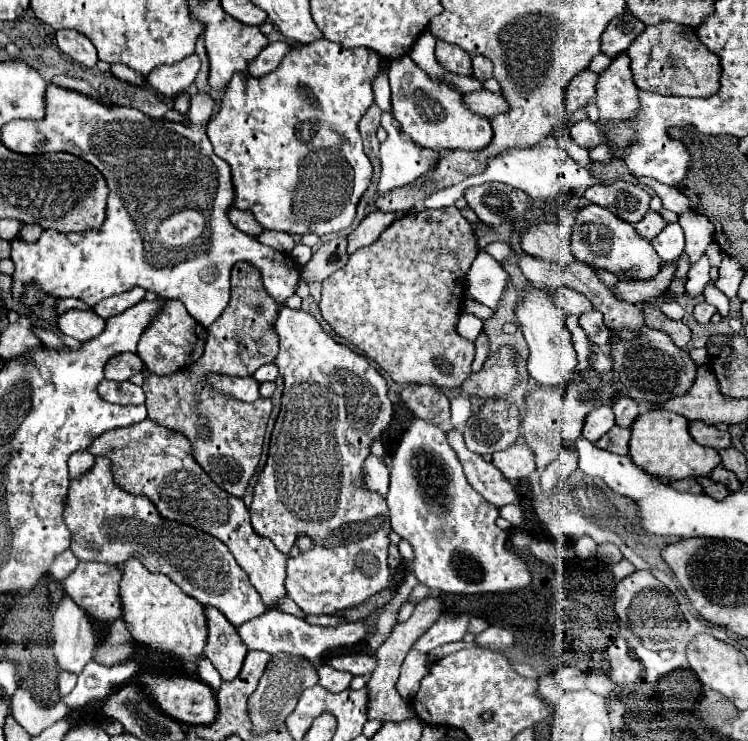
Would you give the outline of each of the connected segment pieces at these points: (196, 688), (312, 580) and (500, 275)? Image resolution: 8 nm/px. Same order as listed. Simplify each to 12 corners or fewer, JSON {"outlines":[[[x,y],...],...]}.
{"outlines":[[[141,674],[147,696],[181,724],[211,724],[215,694],[191,676]],[[281,306],[253,530],[305,614],[389,586],[385,378]],[[479,250],[465,276],[465,296],[497,308],[507,274]]]}

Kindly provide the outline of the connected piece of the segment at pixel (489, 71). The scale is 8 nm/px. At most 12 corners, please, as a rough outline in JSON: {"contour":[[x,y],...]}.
{"contour":[[485,56],[473,58],[473,76],[481,82],[493,76],[493,64]]}

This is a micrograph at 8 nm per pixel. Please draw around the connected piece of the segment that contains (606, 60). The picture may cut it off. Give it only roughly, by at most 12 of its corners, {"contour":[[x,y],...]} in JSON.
{"contour":[[603,52],[591,60],[593,72],[601,74],[609,64],[611,58]]}

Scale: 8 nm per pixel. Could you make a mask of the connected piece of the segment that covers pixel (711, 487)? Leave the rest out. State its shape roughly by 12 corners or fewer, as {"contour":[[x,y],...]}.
{"contour":[[697,478],[705,494],[723,500],[729,494],[723,484],[711,478]]}

